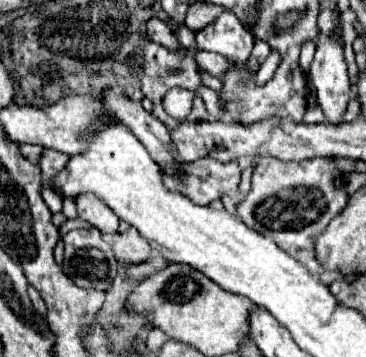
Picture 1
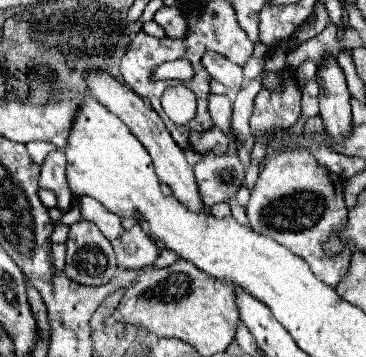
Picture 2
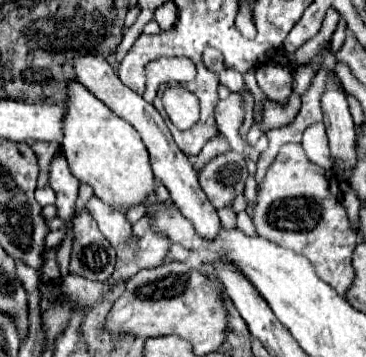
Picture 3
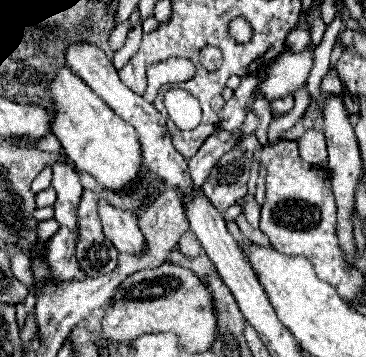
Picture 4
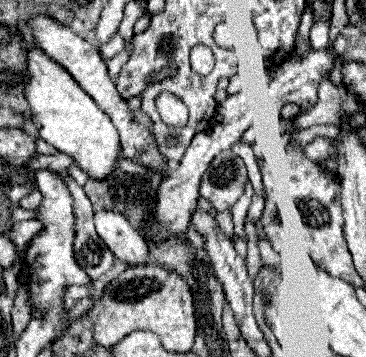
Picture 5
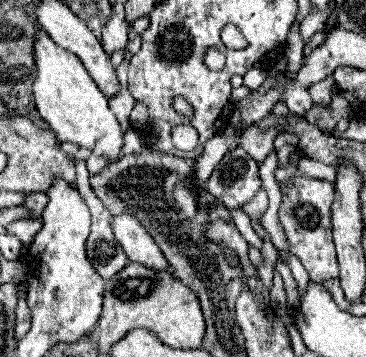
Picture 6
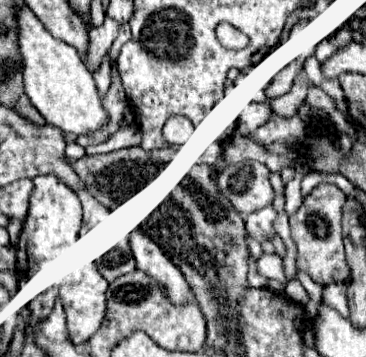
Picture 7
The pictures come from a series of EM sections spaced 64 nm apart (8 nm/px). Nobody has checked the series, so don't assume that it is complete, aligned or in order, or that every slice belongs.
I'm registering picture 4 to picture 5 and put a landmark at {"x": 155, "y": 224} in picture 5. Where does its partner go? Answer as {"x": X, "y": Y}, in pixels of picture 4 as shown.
{"x": 163, "y": 223}

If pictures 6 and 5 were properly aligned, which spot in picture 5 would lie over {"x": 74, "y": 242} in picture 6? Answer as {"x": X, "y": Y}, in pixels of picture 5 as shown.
{"x": 65, "y": 243}

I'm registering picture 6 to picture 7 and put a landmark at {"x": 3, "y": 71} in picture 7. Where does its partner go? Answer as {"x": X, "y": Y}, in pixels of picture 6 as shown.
{"x": 8, "y": 77}

